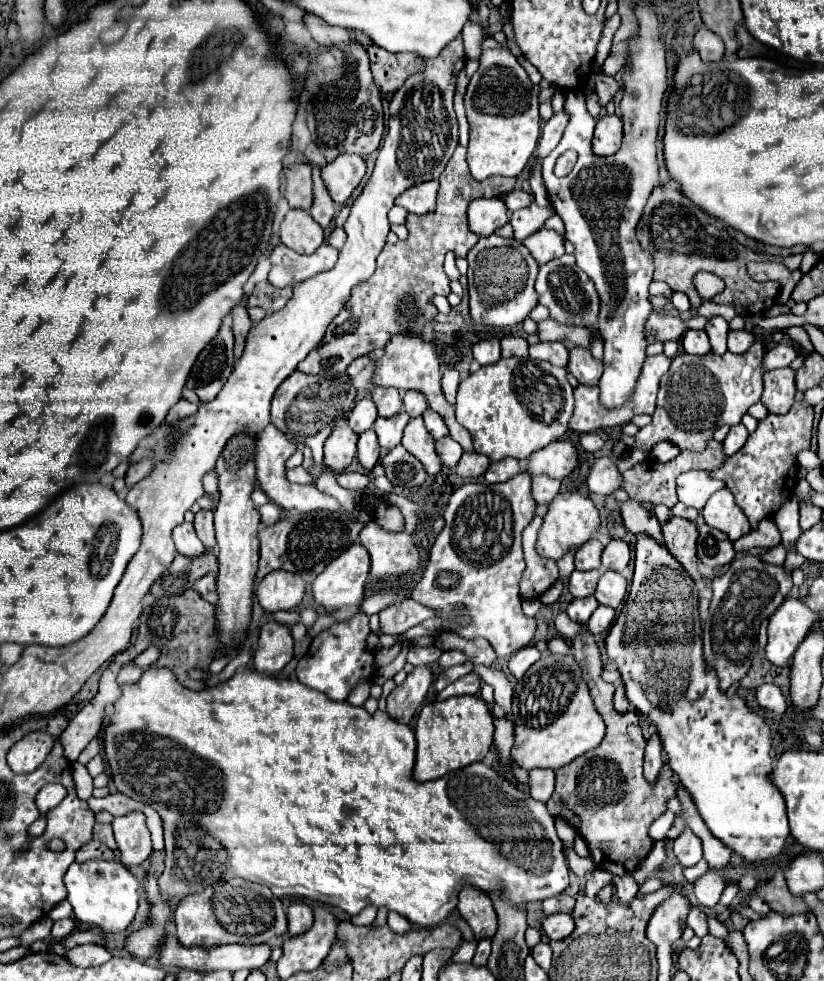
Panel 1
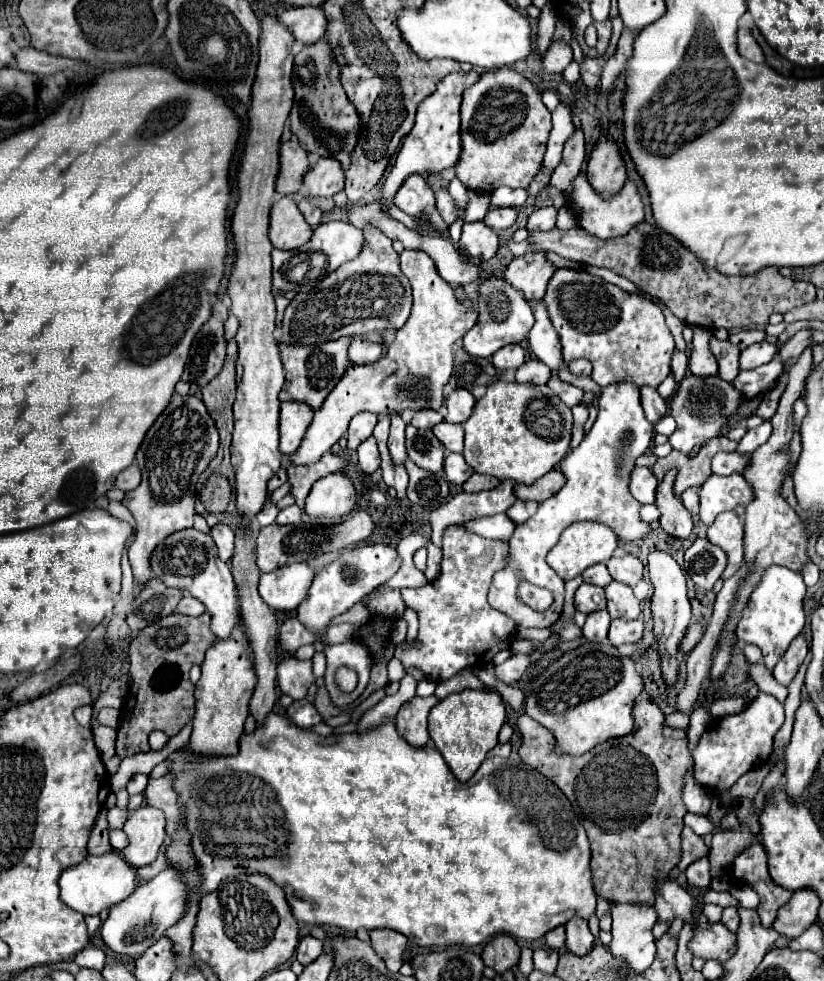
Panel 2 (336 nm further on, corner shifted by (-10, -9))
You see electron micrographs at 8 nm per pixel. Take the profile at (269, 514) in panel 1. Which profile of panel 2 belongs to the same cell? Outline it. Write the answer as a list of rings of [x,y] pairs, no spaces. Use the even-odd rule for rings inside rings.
[[[291,505],[291,507],[285,507],[279,511],[277,515],[277,523],[279,525],[295,525],[301,521],[301,509],[297,505]]]

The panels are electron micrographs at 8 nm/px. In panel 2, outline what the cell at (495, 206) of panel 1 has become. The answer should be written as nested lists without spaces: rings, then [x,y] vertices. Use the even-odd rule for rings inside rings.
[[[481,221],[475,223],[463,223],[463,235],[459,241],[459,251],[463,253],[469,263],[489,261],[497,255],[499,249],[499,235]]]

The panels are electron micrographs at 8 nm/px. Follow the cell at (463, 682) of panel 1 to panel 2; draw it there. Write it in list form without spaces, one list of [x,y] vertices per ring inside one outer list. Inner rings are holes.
[[[513,655],[503,665],[497,665],[495,667],[495,675],[505,685],[513,685],[527,671],[529,663],[531,663],[531,657],[529,655]]]

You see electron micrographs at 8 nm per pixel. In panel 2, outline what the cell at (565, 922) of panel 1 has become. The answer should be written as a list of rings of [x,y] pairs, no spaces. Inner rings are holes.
[[[575,917],[575,919],[567,921],[565,929],[567,929],[567,943],[565,945],[571,953],[587,955],[593,949],[595,937],[591,935],[587,921],[583,921],[581,917]]]

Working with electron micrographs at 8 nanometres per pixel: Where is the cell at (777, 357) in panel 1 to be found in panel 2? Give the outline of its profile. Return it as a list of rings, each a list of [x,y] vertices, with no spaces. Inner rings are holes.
[[[775,357],[773,361],[769,361],[767,365],[761,365],[759,369],[751,369],[751,371],[741,371],[733,385],[735,389],[739,389],[745,397],[753,399],[753,397],[761,397],[767,391],[771,391],[777,383],[779,377],[785,373],[783,363],[779,361],[779,357]]]

